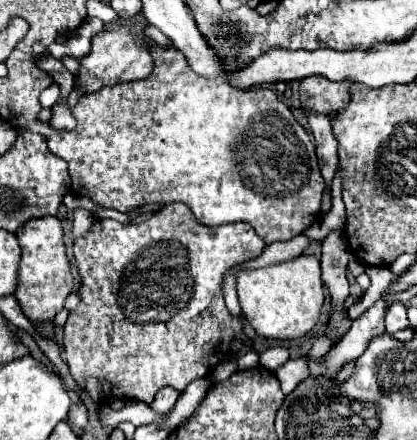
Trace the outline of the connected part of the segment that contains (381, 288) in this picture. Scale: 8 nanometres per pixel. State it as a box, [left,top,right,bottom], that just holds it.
[348,267,400,319]

